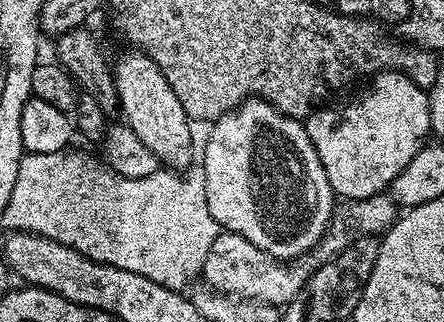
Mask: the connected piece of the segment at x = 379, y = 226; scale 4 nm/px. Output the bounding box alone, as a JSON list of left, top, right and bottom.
[201,194,400,305]

